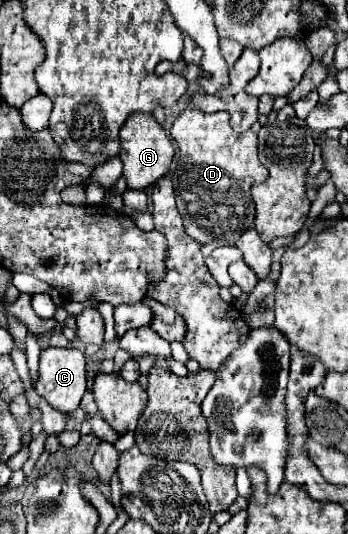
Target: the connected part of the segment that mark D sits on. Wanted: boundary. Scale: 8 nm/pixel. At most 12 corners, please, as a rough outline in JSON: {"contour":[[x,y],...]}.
{"contour":[[227,112],[171,128],[185,232],[227,244],[253,228],[257,134]]}

